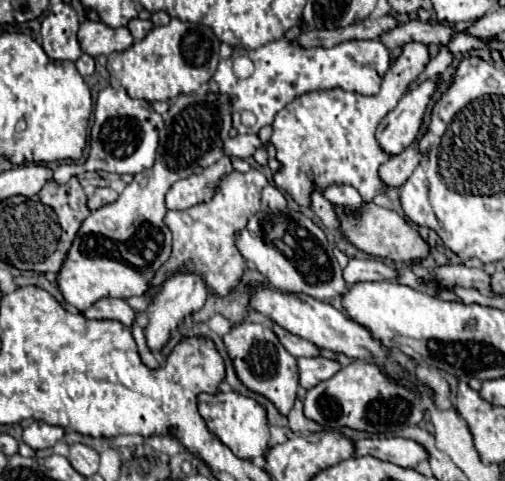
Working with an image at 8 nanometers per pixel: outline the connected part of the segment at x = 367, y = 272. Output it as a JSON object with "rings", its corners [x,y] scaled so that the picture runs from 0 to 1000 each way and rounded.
{"rings":[[[725,536],[725,541],[693,541],[681,557],[681,582],[697,595],[705,586],[729,582],[788,582],[788,561],[764,553],[756,541]]]}

